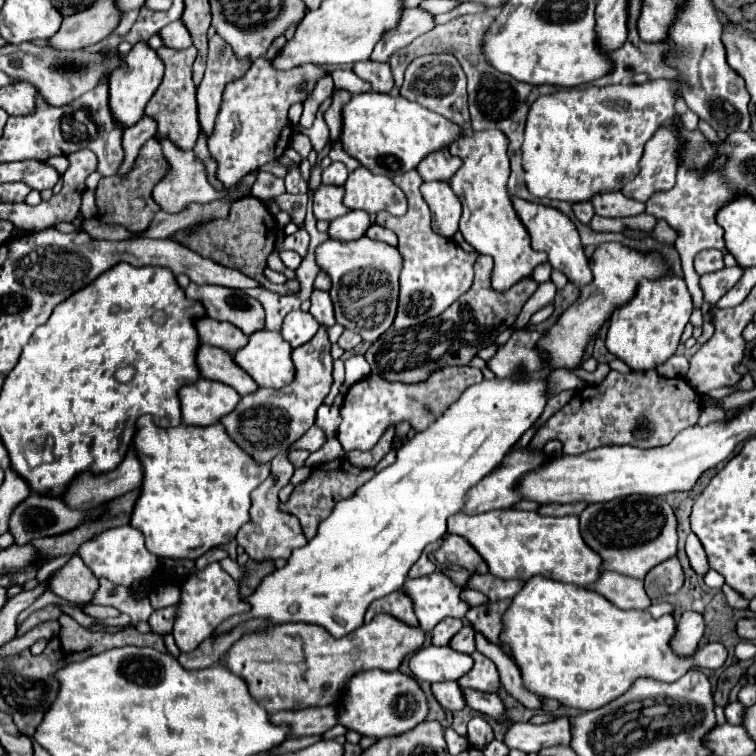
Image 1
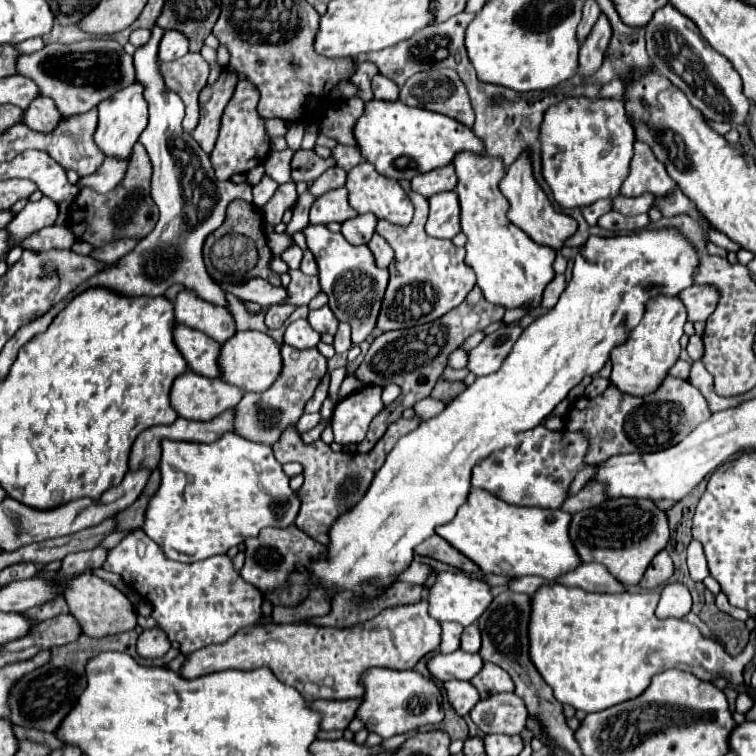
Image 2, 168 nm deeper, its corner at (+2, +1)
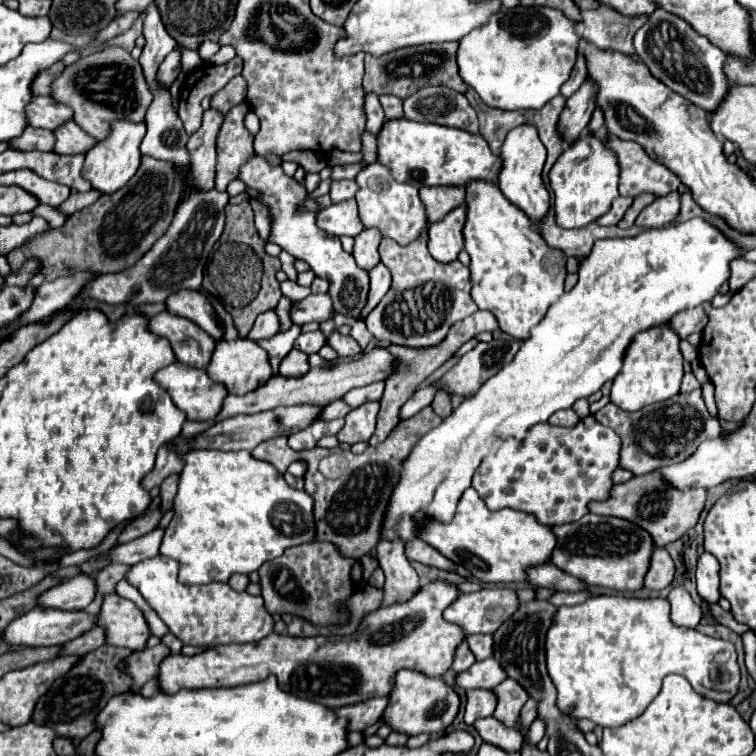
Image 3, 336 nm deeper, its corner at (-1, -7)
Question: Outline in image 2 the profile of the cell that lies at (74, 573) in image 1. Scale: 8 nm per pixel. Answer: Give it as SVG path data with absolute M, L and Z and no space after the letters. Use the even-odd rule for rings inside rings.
M81 573L81 575L71 577L65 585L63 597L69 605L69 613L79 621L83 633L89 637L105 637L105 635L123 633L123 631L131 631L137 625L135 611L129 599L111 583L99 579L93 573Z

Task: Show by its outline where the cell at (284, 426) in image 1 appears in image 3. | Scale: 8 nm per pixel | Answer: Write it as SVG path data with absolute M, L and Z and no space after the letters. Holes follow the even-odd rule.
M292 349L280 363L282 377L300 377L300 375L306 375L308 369L310 369L308 355L302 353L300 349Z

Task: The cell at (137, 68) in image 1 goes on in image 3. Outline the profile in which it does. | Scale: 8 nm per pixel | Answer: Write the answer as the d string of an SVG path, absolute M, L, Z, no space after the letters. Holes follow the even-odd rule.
M118 121L112 127L112 135L108 135L108 139L100 141L92 151L88 151L82 177L90 181L92 189L96 189L100 195L112 195L134 177L140 165L140 143L144 139L144 131L146 131L144 123Z

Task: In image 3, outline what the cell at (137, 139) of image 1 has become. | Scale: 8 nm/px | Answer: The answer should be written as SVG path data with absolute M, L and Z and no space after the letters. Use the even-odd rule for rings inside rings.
M92 189L88 193L70 193L70 197L62 205L58 205L58 211L64 215L72 215L74 211L92 205L98 197L100 195L96 195L96 191L92 191Z

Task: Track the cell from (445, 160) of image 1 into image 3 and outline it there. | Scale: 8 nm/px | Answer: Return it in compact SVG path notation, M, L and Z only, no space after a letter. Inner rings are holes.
M422 187L420 199L426 205L430 223L438 223L444 219L452 209L464 203L466 189L462 187Z

